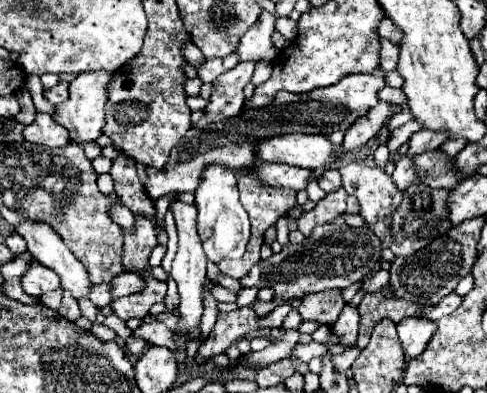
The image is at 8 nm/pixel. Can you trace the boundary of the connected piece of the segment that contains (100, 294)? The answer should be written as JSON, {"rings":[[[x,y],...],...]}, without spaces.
{"rings":[[[100,283],[100,285],[94,285],[92,291],[90,291],[90,301],[100,309],[104,305],[108,305],[112,301],[112,295],[110,295],[110,283]]]}

